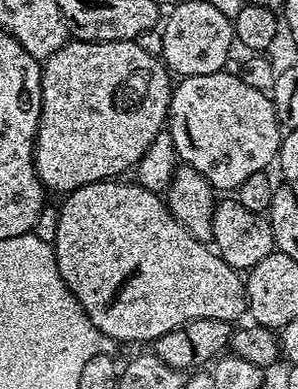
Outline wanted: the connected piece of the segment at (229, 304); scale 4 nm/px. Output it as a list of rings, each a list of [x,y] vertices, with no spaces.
[[[107,179],[105,181],[93,181],[84,187],[74,189],[71,193],[65,194],[58,211],[58,224],[56,237],[53,242],[54,254],[56,255],[56,267],[60,267],[60,275],[66,286],[72,291],[74,298],[84,307],[88,319],[97,327],[105,337],[110,337],[115,343],[122,341],[146,341],[153,343],[160,335],[168,335],[176,327],[180,327],[189,321],[196,319],[216,319],[217,321],[237,322],[236,319],[241,313],[247,312],[246,304],[246,283],[243,274],[233,269],[224,259],[218,256],[217,252],[207,242],[196,239],[188,232],[182,224],[174,218],[169,205],[159,194],[146,190],[142,185],[133,180]]]

